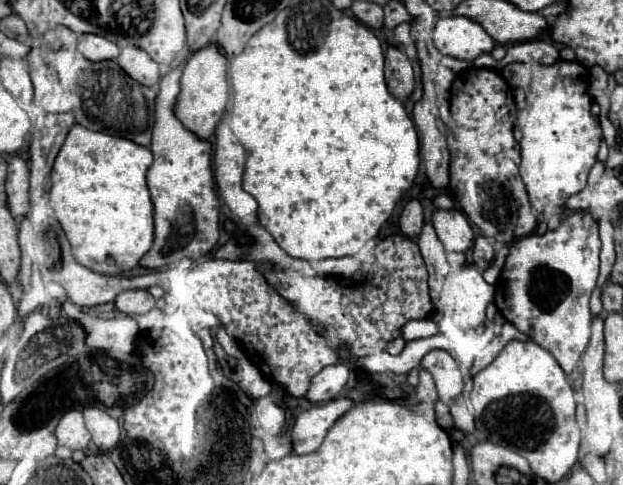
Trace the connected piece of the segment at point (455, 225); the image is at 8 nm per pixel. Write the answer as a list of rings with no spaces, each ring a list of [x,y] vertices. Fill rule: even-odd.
[[[436,209],[432,217],[436,235],[444,243],[446,251],[466,251],[472,247],[474,231],[468,217],[458,209]]]

